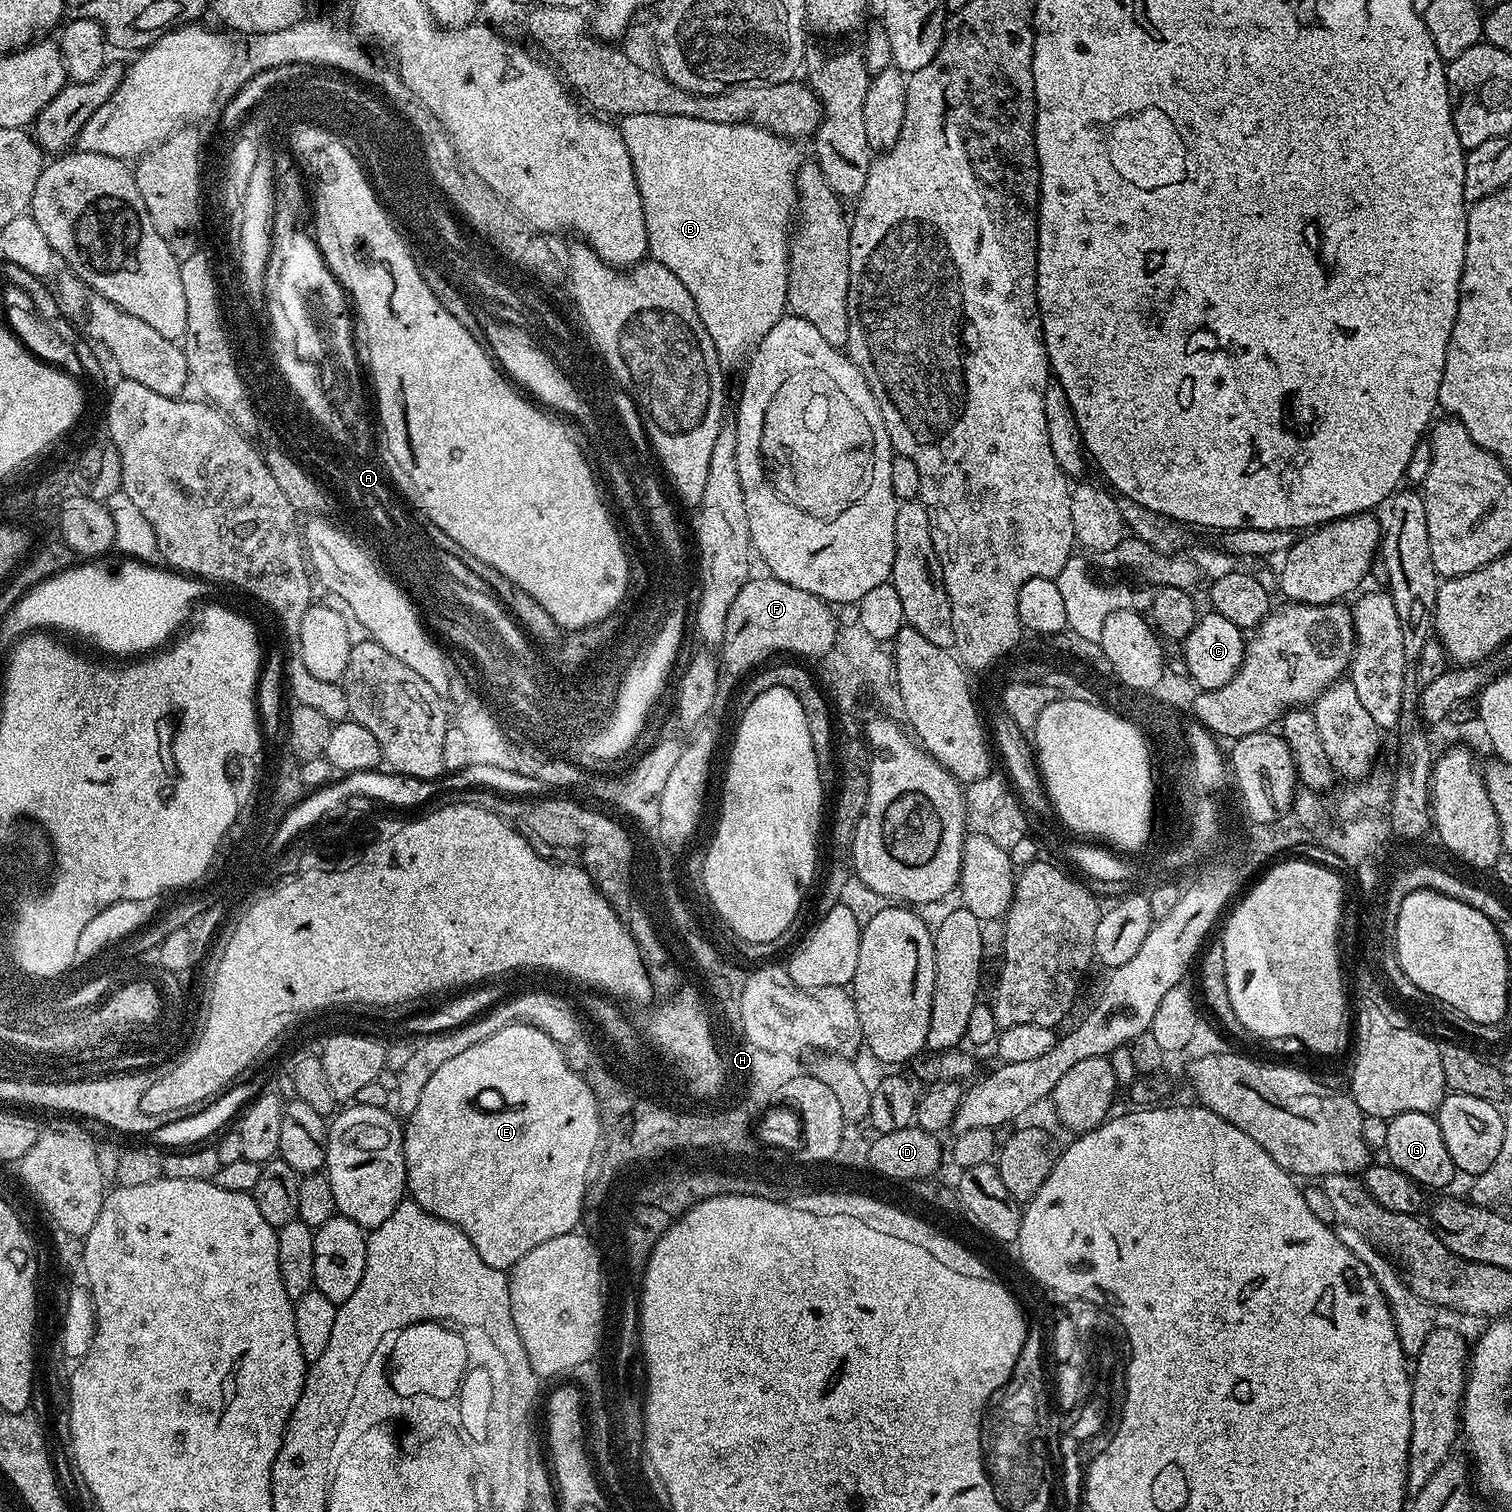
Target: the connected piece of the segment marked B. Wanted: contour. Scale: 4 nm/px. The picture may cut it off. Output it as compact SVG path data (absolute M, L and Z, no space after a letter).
M630 114L619 121L618 127L626 142L626 150L630 150L630 162L634 166L638 194L642 194L642 210L646 218L646 234L648 235L648 256L662 266L666 266L666 270L670 270L670 274L674 274L674 278L678 278L678 282L682 282L682 286L690 290L690 298L694 298L698 318L702 318L702 326L706 326L706 334L710 334L710 342L714 342L714 350L718 350L720 364L725 370L732 370L740 359L743 361L756 345L762 342L762 338L766 338L766 334L770 334L774 322L778 322L786 314L788 241L796 207L796 172L802 163L800 152L796 149L797 145L787 136L779 136L768 128L758 127L757 124L702 122L698 118L663 116L662 114Z

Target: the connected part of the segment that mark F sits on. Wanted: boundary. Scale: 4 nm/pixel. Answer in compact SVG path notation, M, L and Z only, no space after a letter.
M749 578L738 590L738 598L734 598L734 606L730 606L730 614L726 614L726 624L722 631L724 638L723 664L732 668L753 668L763 665L767 656L775 652L793 652L796 656L827 657L838 644L838 623L833 605L827 604L814 594L806 594L806 590L798 590L786 582L775 578L756 580Z

